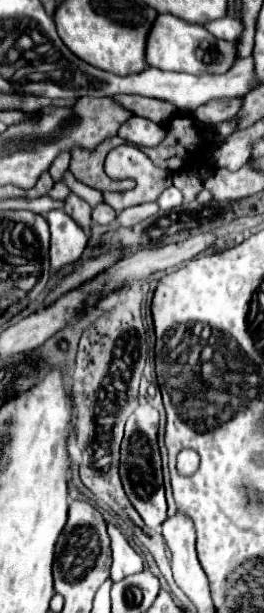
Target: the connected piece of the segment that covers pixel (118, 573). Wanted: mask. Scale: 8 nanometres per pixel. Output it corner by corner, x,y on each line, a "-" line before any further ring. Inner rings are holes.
109,524
109,536
111,536
111,550
113,550
113,564
111,564
111,580
119,582
127,576
139,574
143,570
143,558
129,546
129,542
123,538
119,528

